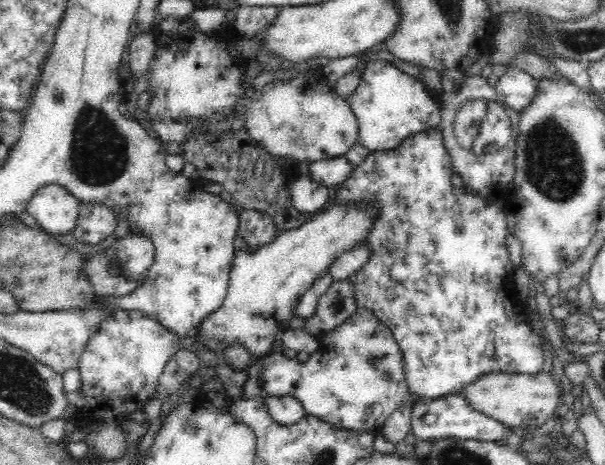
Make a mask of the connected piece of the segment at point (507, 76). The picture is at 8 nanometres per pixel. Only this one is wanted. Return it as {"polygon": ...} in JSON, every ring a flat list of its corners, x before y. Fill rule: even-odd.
{"polygon":[[519,68,506,69,493,86,500,104,516,112,530,106,537,93,537,80]]}

